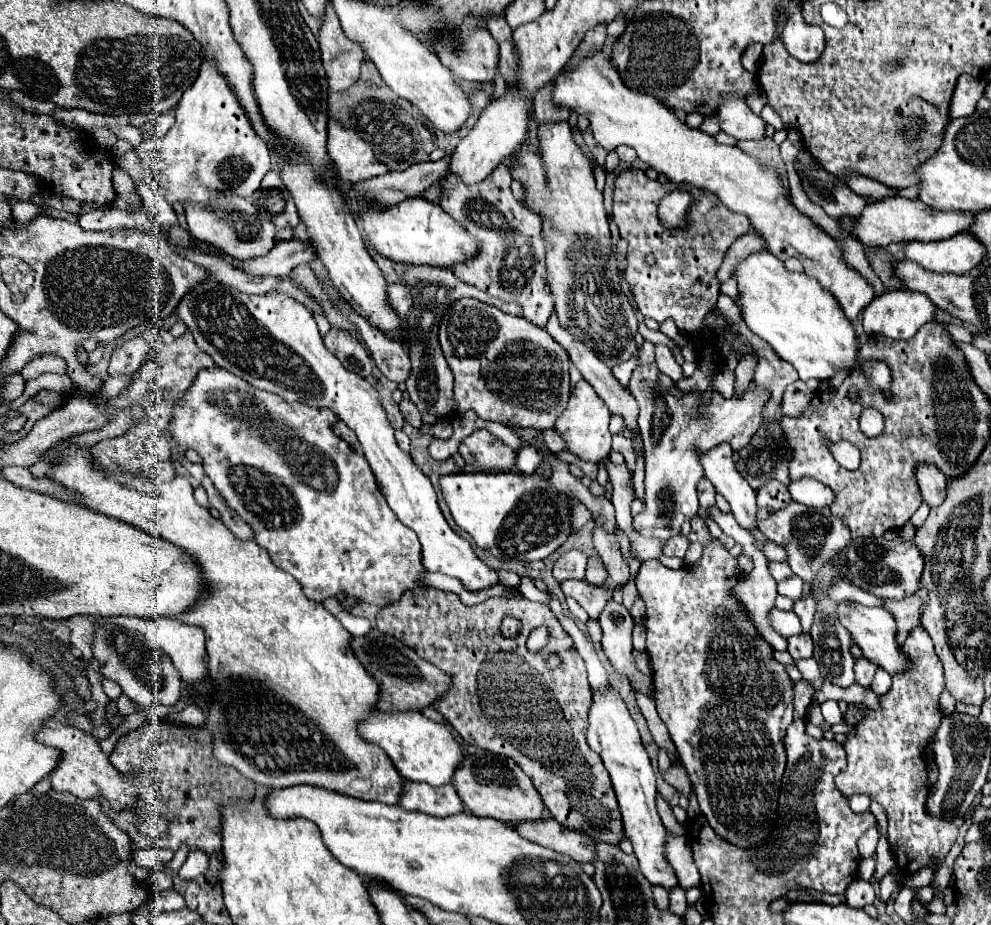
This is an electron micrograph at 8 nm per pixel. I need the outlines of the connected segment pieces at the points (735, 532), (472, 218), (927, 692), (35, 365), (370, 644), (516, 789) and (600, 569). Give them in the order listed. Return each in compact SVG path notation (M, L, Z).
M716 506L710 508L710 512L712 512L712 520L722 528L722 532L724 532L726 536L734 538L736 544L742 546L742 554L746 554L746 556L754 562L754 570L752 570L748 576L744 576L744 578L734 586L734 596L738 598L738 604L740 604L742 610L746 612L748 620L754 624L758 636L760 636L772 650L778 650L778 652L786 650L786 646L788 646L786 640L784 640L782 636L778 636L778 634L768 626L768 620L766 620L768 610L774 608L774 598L776 598L776 594L778 594L778 592L776 592L776 582L774 582L774 578L772 578L770 572L768 572L768 560L766 560L766 556L756 548L756 538L754 538L752 534L748 534L746 530L740 530L740 526L738 526L738 522L734 522L732 514L722 514Z
M504 164L496 166L492 174L488 174L484 180L468 186L464 180L456 174L450 174L440 182L442 196L440 196L440 208L450 214L460 226L478 242L480 254L456 262L452 266L452 274L486 292L488 296L494 296L502 302L516 302L522 308L522 318L526 318L530 324L544 328L548 322L548 316L554 310L552 296L546 284L546 264L544 264L544 242L540 238L540 218L526 210L512 194L510 190L510 172Z
M916 626L908 634L906 642L900 646L900 652L904 654L908 668L892 676L894 678L892 688L888 690L888 694L880 696L880 708L868 710L866 716L856 724L854 734L846 736L844 750L848 756L848 768L836 778L836 786L848 798L854 794L868 794L872 800L882 804L882 808L888 814L888 842L896 858L896 864L902 872L912 874L920 870L922 866L926 866L930 858L936 858L940 866L940 862L944 860L944 856L948 854L948 850L952 848L958 836L958 828L952 826L950 820L940 820L940 818L932 818L926 814L926 796L930 790L930 782L928 782L928 772L924 764L924 752L926 752L930 736L936 732L936 728L942 722L942 716L938 710L940 694L946 688L942 662L938 660L934 652L934 644L922 626Z
M44 356L44 358L32 360L32 362L28 362L28 364L24 366L22 378L28 382L28 380L38 378L40 374L46 374L46 372L64 374L64 360L62 360L62 358L56 358L56 356Z
M372 628L366 636L352 638L350 646L356 658L360 660L360 664L364 666L364 670L372 674L374 680L378 682L380 694L378 694L376 708L380 708L382 712L420 710L424 706L430 706L450 686L448 674L442 674L442 670L436 670L436 666L418 658L412 648L404 646L390 634L382 634L376 628Z
M490 752L482 754L468 754L454 770L452 784L464 802L464 808L476 816L488 816L502 822L516 822L516 820L538 820L544 816L544 804L528 780L528 776L516 766L516 762L494 756Z
M598 556L588 560L586 582L590 582L590 584L604 584L606 582L606 570L604 570L604 564L602 564L602 560Z

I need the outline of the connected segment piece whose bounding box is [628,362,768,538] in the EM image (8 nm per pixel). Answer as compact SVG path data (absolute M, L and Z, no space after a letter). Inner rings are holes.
M638 364L628 382L630 394L640 406L638 426L644 440L646 456L646 508L634 518L634 528L642 536L672 538L680 534L684 522L698 513L696 484L704 478L700 456L722 442L732 442L734 450L746 446L750 436L760 428L760 406L768 398L768 390L748 386L742 398L722 398L714 392L682 394L672 378L652 364Z

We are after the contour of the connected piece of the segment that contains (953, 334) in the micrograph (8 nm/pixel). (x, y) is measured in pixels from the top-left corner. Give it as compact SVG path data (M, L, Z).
M946 324L946 330L950 334L950 338L956 338L958 342L970 342L972 334L964 328L964 326L956 326L956 324Z

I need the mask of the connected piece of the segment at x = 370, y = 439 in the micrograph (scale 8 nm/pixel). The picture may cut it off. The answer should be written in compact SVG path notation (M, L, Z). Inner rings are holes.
M208 280L182 298L176 314L194 334L200 350L210 354L216 366L226 368L260 390L280 394L288 402L336 410L340 420L356 432L364 446L364 456L370 462L388 506L402 524L416 532L422 544L422 566L426 572L458 578L468 590L482 590L496 584L496 574L444 520L430 480L412 458L398 448L394 428L386 418L376 390L364 378L346 370L340 360L326 350L312 312L280 292L250 296L226 290L222 284Z

